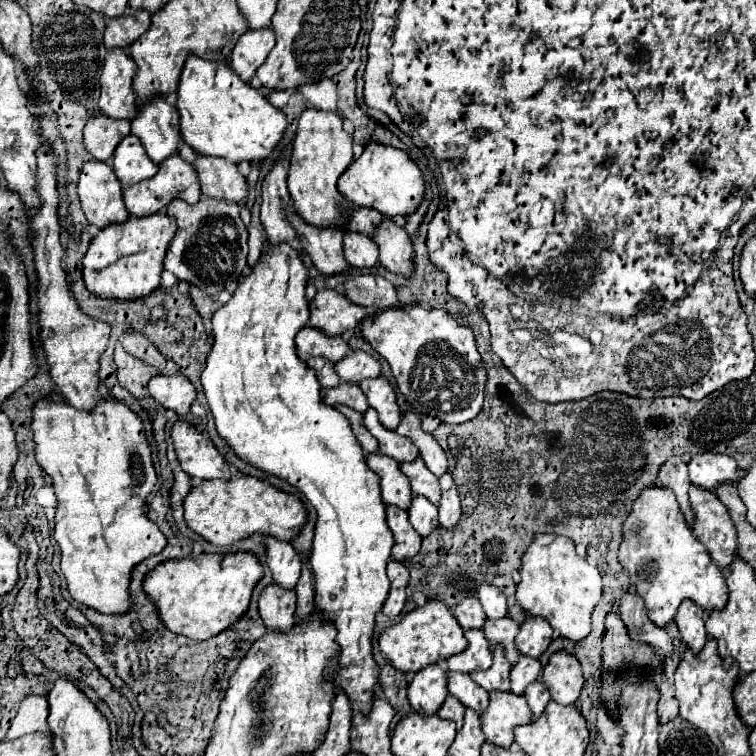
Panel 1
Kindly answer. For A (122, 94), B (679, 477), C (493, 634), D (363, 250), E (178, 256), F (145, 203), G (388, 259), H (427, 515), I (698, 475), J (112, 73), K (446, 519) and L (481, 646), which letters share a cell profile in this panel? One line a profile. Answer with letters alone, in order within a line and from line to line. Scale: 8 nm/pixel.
A J
B
C
D
E
F
G
H
I
K
L

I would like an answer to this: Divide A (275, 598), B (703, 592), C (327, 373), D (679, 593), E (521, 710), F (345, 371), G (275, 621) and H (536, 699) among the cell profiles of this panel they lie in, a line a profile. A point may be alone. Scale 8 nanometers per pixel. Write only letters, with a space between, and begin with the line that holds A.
A G
B D
C
E
F
H

